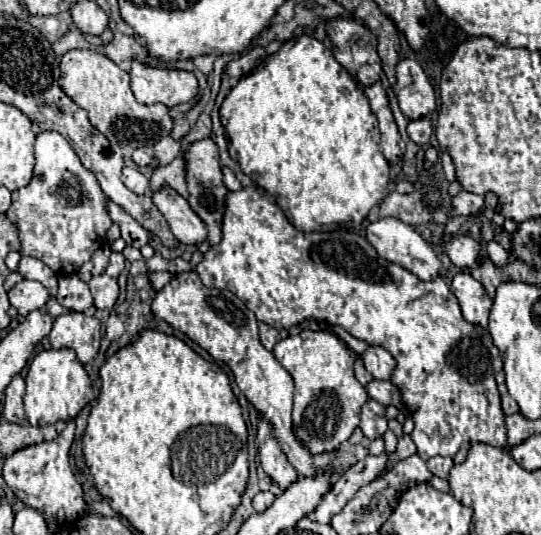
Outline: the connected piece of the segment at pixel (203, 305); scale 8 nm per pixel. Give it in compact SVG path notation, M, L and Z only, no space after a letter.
M194 270L176 274L154 298L152 314L158 320L168 322L172 328L184 332L192 342L202 346L212 358L224 362L234 378L242 394L254 404L254 408L264 414L274 426L274 434L282 444L292 466L302 476L314 476L316 470L312 468L312 454L294 438L292 432L292 392L294 380L282 368L282 364L274 358L272 352L262 348L258 340L258 322L254 314L246 308L246 304L232 296L228 290L206 288Z

